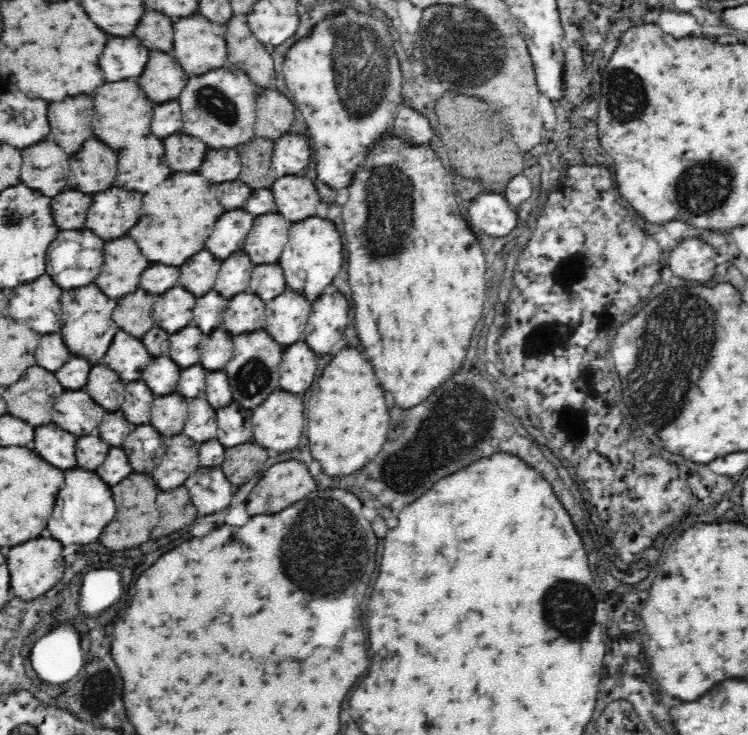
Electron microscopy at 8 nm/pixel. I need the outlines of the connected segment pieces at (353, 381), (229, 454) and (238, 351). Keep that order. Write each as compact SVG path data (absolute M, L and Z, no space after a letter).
M354 348L342 350L310 388L308 430L310 454L326 476L350 476L362 470L384 446L388 408L370 362Z
M244 444L240 448L225 449L222 470L226 472L226 478L232 484L244 484L248 478L252 478L266 460L266 452L258 444Z
M265 329L231 337L234 340L234 354L223 370L228 375L233 400L245 409L254 410L274 391L280 391L279 366L285 350Z

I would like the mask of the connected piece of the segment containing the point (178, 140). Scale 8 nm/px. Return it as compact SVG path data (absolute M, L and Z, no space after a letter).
M170 136L164 140L168 164L178 172L196 172L204 164L204 158L210 150L200 140L192 136Z

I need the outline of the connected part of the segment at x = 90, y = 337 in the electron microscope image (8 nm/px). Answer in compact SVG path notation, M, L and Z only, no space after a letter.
M94 284L86 286L86 288L76 288L76 290L64 292L64 296L62 296L62 316L64 316L62 336L64 336L64 342L68 344L68 348L76 356L86 358L90 364L98 364L106 356L106 352L118 332L118 326L112 320L112 312L116 306L118 306L118 302L110 300Z

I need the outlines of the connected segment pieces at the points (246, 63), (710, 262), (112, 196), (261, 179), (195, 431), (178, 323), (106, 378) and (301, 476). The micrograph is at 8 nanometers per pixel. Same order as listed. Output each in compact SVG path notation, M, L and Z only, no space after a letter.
M236 16L228 24L228 66L244 71L252 82L266 90L272 86L276 72L270 52L264 43L258 42L246 24L246 16Z
M684 237L670 252L668 264L673 274L681 279L706 282L714 274L714 258L716 250L712 244L702 242L700 238Z
M110 188L106 192L94 194L92 208L88 212L86 228L106 242L120 238L136 226L136 210L142 206L142 194L124 192L120 188Z
M255 137L236 149L243 162L240 180L254 191L270 188L279 176L274 172L271 158L275 151L275 141Z
M199 396L196 400L188 400L188 414L190 416L183 428L184 434L188 438L197 443L217 438L217 410L208 402L206 396Z
M176 286L162 296L156 296L154 316L160 328L164 328L168 334L174 334L192 322L194 306L196 306L194 294L190 294L182 286Z
M94 366L84 388L106 410L116 412L124 402L124 382L108 366Z
M282 462L264 472L248 494L248 516L276 514L306 498L316 490L316 482L300 462Z

